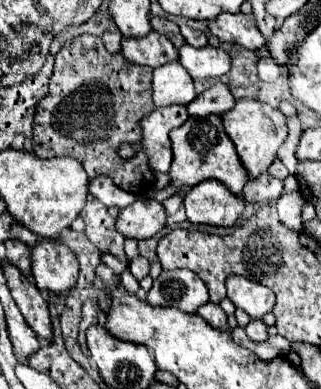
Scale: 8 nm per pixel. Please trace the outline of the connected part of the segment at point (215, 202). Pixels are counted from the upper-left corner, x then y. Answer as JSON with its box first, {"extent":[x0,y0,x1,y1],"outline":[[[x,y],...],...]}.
{"extent":[184,180,244,226],"outline":[[[204,180],[186,194],[184,208],[192,224],[234,226],[244,210],[244,202],[218,180]]]}

